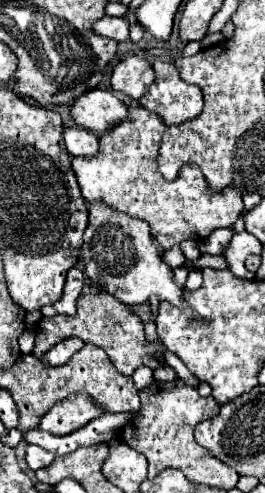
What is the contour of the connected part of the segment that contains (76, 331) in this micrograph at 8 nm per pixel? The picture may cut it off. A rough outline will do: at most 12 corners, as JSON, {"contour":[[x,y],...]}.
{"contour":[[108,292],[78,298],[76,316],[36,324],[40,358],[78,336],[100,346],[124,376],[164,362],[142,318]]}

